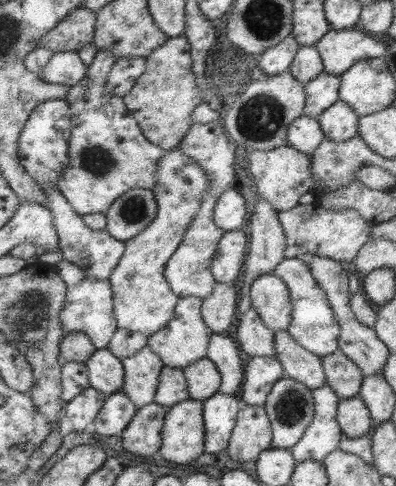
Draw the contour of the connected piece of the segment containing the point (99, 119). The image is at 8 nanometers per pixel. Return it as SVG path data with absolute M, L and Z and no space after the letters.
M101 50L88 67L87 92L72 106L70 161L57 187L81 215L106 213L129 190L157 187L157 171L166 150L152 143L141 130L124 97L109 89L109 76L116 58L111 50Z

